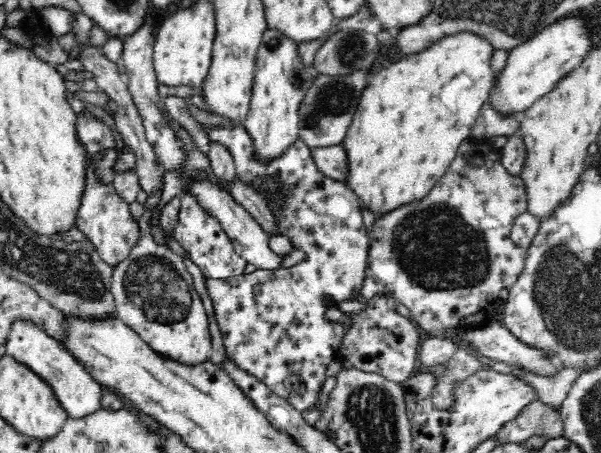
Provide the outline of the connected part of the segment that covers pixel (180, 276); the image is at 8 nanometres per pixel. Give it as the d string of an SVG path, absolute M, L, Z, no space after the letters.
M159 187L147 197L138 221L142 226L141 238L135 250L130 250L125 260L112 267L110 289L117 317L136 331L155 352L182 363L200 363L209 359L213 350L208 316L183 259L169 246L154 243L151 220L161 205L161 196L162 188Z

